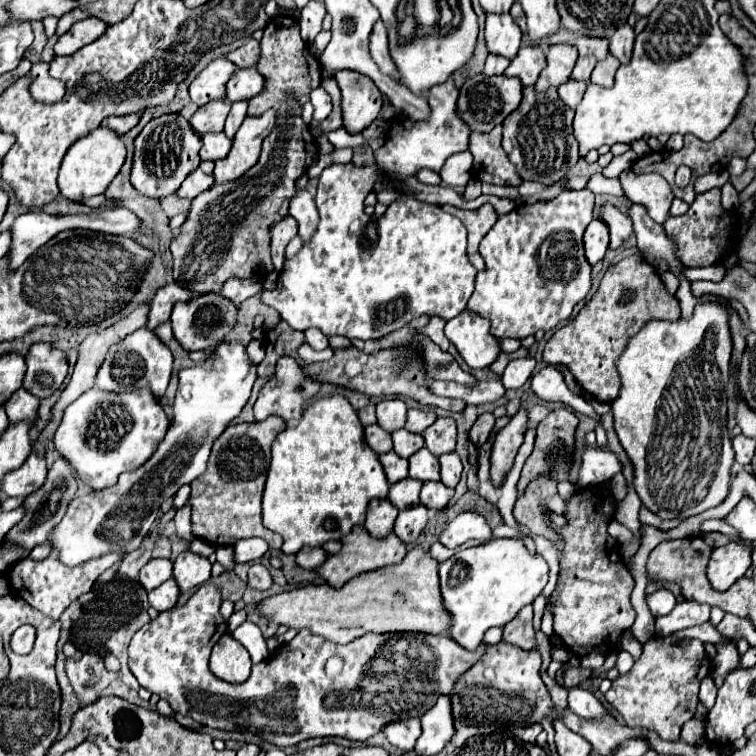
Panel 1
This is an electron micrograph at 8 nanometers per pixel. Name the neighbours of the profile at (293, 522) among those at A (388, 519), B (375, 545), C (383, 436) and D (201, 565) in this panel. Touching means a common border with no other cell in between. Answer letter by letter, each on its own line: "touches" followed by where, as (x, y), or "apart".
A: touches (367, 506)
B: touches (351, 530)
C: touches (368, 444)
D: apart

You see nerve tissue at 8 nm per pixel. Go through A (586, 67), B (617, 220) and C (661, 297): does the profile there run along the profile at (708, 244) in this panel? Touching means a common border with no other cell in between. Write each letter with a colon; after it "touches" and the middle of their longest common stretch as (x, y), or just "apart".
A: apart
B: apart
C: apart

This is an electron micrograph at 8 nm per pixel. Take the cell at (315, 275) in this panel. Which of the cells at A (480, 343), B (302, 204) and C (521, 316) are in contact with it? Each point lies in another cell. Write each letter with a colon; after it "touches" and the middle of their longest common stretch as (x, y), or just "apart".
A: touches (456, 315)
B: touches (318, 221)
C: touches (472, 291)

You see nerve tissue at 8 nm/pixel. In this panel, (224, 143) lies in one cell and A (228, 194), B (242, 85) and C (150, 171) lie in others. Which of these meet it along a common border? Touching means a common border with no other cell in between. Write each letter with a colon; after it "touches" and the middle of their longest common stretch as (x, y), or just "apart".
A: apart
B: apart
C: touches (200, 148)

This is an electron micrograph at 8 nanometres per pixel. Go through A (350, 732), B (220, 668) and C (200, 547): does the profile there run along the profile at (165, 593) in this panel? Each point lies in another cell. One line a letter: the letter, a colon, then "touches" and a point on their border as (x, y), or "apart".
A: touches (167, 610)
B: apart
C: apart

